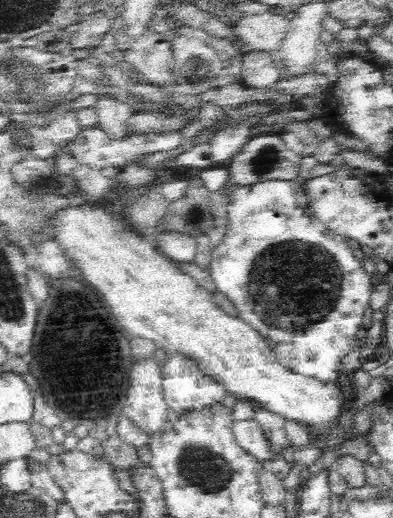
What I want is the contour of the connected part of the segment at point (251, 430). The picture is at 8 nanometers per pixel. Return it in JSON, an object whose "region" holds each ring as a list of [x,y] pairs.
{"region":[[[234,420],[231,424],[231,431],[236,444],[262,463],[270,459],[272,453],[280,452],[276,445],[270,443],[261,426],[254,420]]]}

